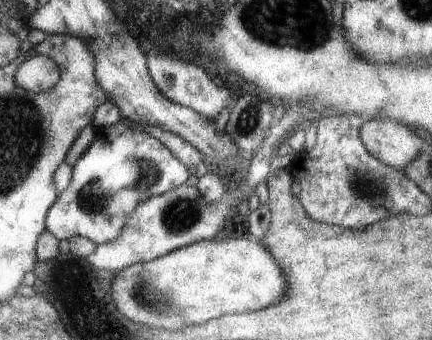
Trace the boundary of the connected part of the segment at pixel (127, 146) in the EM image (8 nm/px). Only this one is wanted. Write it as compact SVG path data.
M121 120L113 122L110 126L96 128L95 139L74 165L71 183L60 193L60 197L49 210L46 230L65 241L73 237L83 237L98 244L115 242L141 202L147 202L148 199L183 186L189 177L189 166L173 153L172 148L148 131Z

